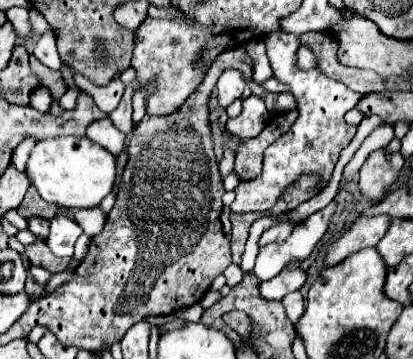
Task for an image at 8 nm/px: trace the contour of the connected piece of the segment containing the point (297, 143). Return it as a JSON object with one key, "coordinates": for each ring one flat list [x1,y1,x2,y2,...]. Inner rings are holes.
{"coordinates":[[276,31,266,37,266,51,274,77,292,89,292,95,298,101,300,117,284,137,280,137,264,151,262,175,252,181,240,181,240,185,236,187,236,199,230,205,234,213,268,211,278,201,282,191,302,173,320,173,322,187,326,187,332,177,334,165,340,157,340,151,356,135,356,129,344,123,344,113,356,107,364,95,350,91,346,85,326,77,320,71,302,71,296,63,298,49,300,49,298,35]]}

